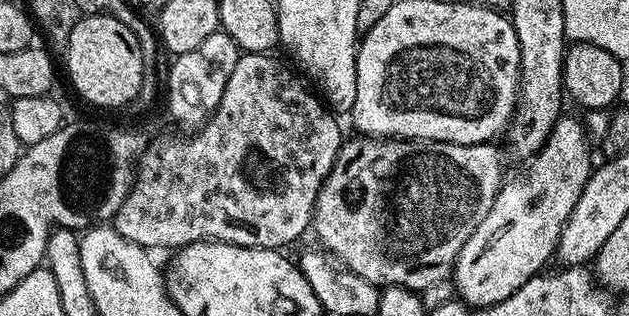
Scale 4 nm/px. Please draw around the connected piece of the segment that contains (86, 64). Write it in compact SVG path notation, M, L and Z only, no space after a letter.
M83 16L72 27L72 35L64 50L66 69L74 89L86 101L114 109L117 105L129 106L140 91L142 82L142 56L136 35L111 17Z

